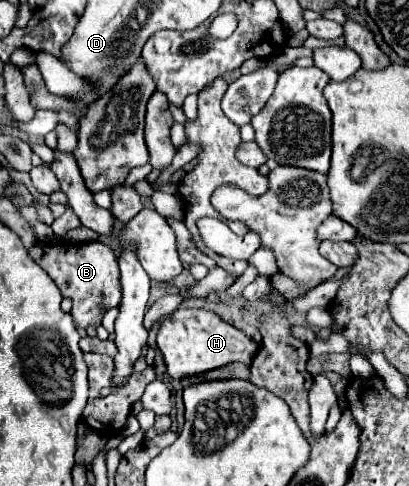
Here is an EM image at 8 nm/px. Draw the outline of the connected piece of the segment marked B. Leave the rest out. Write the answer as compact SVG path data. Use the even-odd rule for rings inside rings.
M42 241L28 249L30 257L46 269L46 273L54 279L54 283L60 287L64 297L72 299L72 317L74 323L80 329L86 327L98 327L102 323L102 317L108 309L118 307L120 303L120 267L118 257L114 251L100 243L68 243L68 241Z

